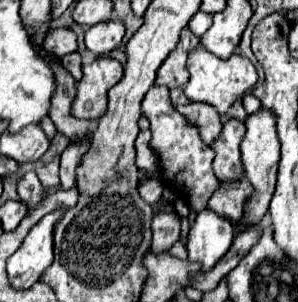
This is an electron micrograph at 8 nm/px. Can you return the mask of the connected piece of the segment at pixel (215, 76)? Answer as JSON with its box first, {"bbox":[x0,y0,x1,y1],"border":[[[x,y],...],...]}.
{"bbox":[184,48,258,114],"border":[[[196,48],[188,56],[188,72],[190,72],[190,80],[188,80],[188,86],[184,88],[184,94],[188,96],[188,100],[212,104],[220,114],[226,114],[236,100],[240,100],[246,92],[250,92],[256,86],[256,80],[258,80],[256,68],[250,64],[248,58],[240,54],[232,54],[228,60],[222,60],[212,56],[204,48]]]}

